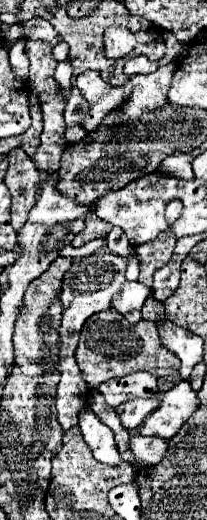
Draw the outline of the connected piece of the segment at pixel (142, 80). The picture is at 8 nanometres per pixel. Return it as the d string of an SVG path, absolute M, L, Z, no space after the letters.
M175 62L161 66L153 74L133 74L133 94L117 112L117 118L141 118L167 104L167 90L175 72Z

